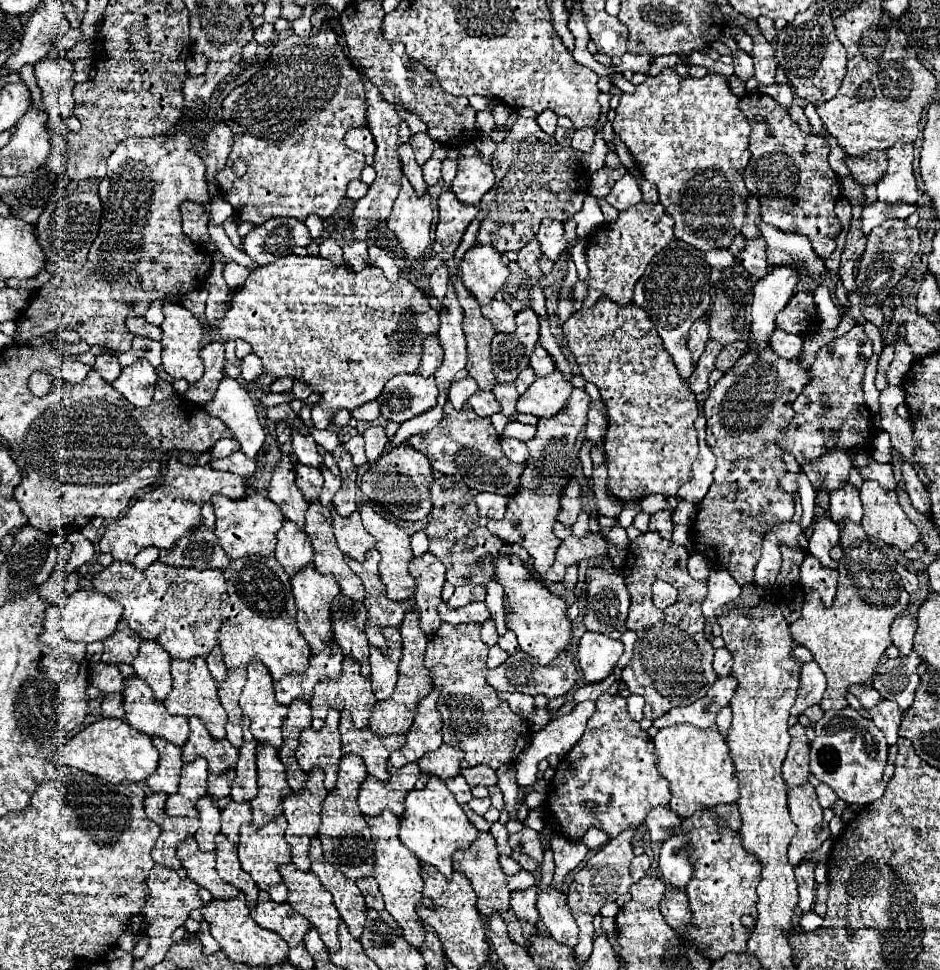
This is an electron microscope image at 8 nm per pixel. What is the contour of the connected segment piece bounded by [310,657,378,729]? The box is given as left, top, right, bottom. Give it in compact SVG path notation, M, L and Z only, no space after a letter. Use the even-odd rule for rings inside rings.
M344 657L342 661L342 673L336 681L320 681L320 685L316 685L310 707L312 707L312 729L322 729L324 719L328 709L348 709L352 715L354 725L358 729L364 729L364 725L368 725L368 719L372 715L372 709L376 705L376 697L370 689L370 681L366 677L360 675L360 665L356 661L352 661L350 657Z

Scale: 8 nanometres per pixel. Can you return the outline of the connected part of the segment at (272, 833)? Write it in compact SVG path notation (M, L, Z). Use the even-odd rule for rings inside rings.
M280 815L280 817L274 817L264 827L252 827L250 823L242 825L240 827L240 841L238 841L238 859L240 859L242 869L246 873L250 873L252 879L256 881L256 885L262 891L266 891L270 895L270 899L276 903L284 903L288 899L288 889L278 873L280 865L290 863L290 847L286 845L284 831L286 831L286 819L284 819L284 815Z

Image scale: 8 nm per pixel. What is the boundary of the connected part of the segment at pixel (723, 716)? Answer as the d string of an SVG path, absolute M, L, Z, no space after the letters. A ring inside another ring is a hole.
M722 707L722 709L718 711L718 717L716 717L716 725L718 725L720 733L726 735L726 731L730 729L730 721L732 721L732 713L730 713L730 709L728 709L728 707Z

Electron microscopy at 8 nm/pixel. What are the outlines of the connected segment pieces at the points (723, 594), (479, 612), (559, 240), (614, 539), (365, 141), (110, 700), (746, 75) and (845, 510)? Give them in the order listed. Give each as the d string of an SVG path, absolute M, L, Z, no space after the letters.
M714 567L708 577L708 595L702 603L704 617L714 617L720 609L734 603L740 595L740 585L732 579L726 567Z
M440 603L440 619L448 623L484 623L490 619L490 611L486 603L468 603L460 609L448 609L446 603Z
M542 219L540 223L540 229L536 233L536 239L540 243L540 249L542 253L556 261L560 257L560 253L566 249L566 241L564 241L564 229L562 229L562 223L560 221L554 221L554 219Z
M612 527L606 539L610 543L614 543L618 549L628 549L628 543L630 543L630 539L626 537L626 531L622 527Z
M368 127L348 129L348 133L344 135L344 143L346 143L346 147L350 147L362 155L374 155L374 151L376 151L374 137Z
M106 693L102 701L102 715L124 719L124 707L122 707L122 693Z
M736 49L734 55L732 55L732 65L734 65L734 71L736 75L742 79L742 81L748 81L750 77L754 77L754 65L752 65L752 57L750 53L742 51L742 49Z
M844 483L836 491L830 493L830 517L834 523L844 525L844 519L854 523L862 521L862 503L858 497L858 489L852 483Z

